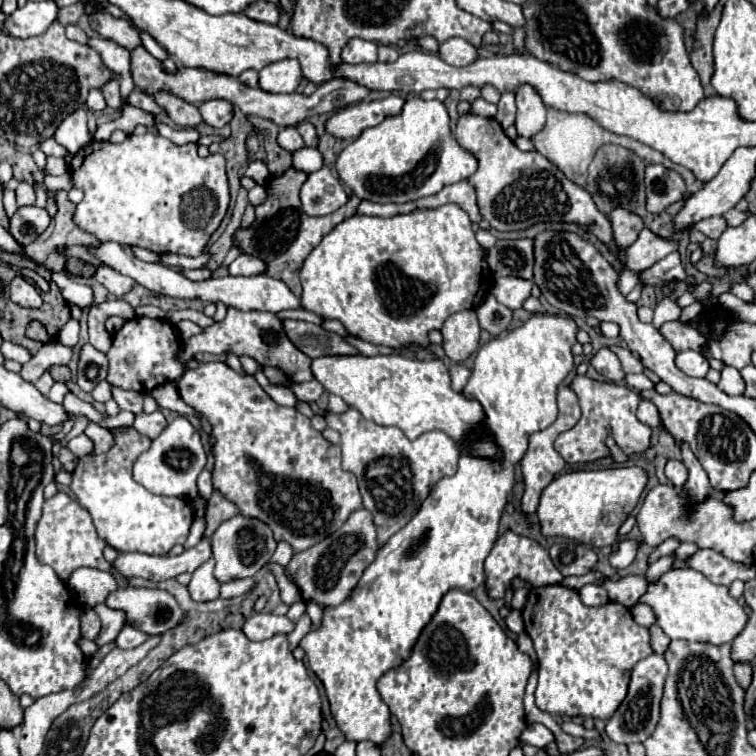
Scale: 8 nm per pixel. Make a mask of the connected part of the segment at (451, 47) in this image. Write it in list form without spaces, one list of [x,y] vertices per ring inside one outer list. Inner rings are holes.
[[[449,39],[441,45],[441,57],[443,61],[447,61],[449,65],[455,65],[455,67],[463,67],[463,65],[469,65],[471,61],[475,61],[479,57],[477,53],[477,47],[473,47],[469,41],[465,39]]]

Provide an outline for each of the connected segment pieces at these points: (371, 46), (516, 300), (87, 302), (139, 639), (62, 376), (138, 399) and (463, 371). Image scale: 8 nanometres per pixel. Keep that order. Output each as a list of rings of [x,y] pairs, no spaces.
[[[351,39],[341,51],[341,61],[349,63],[349,65],[375,63],[377,61],[377,43],[363,41],[363,39]]]
[[[499,277],[495,279],[491,293],[505,307],[519,309],[523,301],[531,295],[531,287],[533,287],[533,281],[527,281],[521,277]]]
[[[53,273],[53,281],[57,283],[63,299],[79,309],[89,309],[93,305],[93,289],[83,283],[71,281],[65,273]]]
[[[125,625],[121,629],[121,633],[117,635],[117,639],[115,639],[115,645],[121,647],[121,649],[133,649],[133,647],[141,645],[145,639],[147,639],[147,635],[143,631],[139,631],[139,629],[131,627],[131,625]]]
[[[51,365],[47,371],[51,373],[51,377],[53,377],[55,381],[63,381],[63,383],[65,383],[65,381],[71,379],[71,371],[69,371],[67,365]]]
[[[113,387],[113,399],[119,403],[121,409],[131,411],[135,415],[143,413],[143,395],[135,393],[135,391],[125,391],[119,387]]]
[[[453,365],[453,367],[449,369],[449,375],[451,375],[453,389],[455,389],[455,391],[461,391],[461,389],[465,387],[465,383],[469,381],[471,371],[469,371],[465,365]]]

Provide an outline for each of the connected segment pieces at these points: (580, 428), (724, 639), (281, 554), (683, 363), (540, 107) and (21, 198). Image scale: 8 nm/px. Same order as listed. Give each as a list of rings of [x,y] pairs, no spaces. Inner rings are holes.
[[[577,375],[573,379],[571,389],[579,397],[583,415],[581,415],[581,421],[573,429],[561,433],[555,441],[555,449],[561,453],[561,457],[567,463],[587,463],[587,461],[609,456],[609,449],[604,442],[607,435],[615,437],[615,443],[623,449],[625,455],[643,453],[649,447],[651,429],[635,417],[635,411],[639,405],[639,395],[633,389],[629,389],[625,385],[617,385],[617,383],[593,381],[589,377],[581,377],[581,375]]]
[[[671,569],[655,585],[649,585],[649,591],[639,599],[647,603],[655,615],[657,625],[671,639],[699,641],[711,645],[731,643],[747,625],[747,613],[743,607],[729,595],[729,589],[723,585],[711,583],[703,573],[695,569]]]
[[[281,541],[281,543],[277,545],[277,549],[275,549],[275,553],[273,553],[271,561],[273,561],[273,563],[283,565],[287,579],[293,583],[293,579],[291,579],[291,577],[289,577],[289,573],[287,573],[287,563],[289,563],[289,559],[291,559],[291,557],[293,557],[293,549],[291,549],[291,545],[287,545],[285,541]]]
[[[683,351],[675,359],[677,367],[691,377],[705,377],[709,371],[709,361],[697,351]]]
[[[519,85],[519,89],[515,89],[515,99],[517,99],[517,123],[515,123],[517,133],[521,137],[531,137],[543,129],[547,107],[543,105],[539,93],[531,89],[531,85]]]
[[[19,181],[19,187],[15,189],[17,193],[17,205],[23,207],[23,205],[33,205],[35,203],[35,191],[33,191],[33,185],[29,185],[27,181]]]

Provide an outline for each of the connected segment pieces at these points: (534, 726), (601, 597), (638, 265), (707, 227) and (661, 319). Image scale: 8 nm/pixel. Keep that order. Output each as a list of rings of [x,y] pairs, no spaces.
[[[529,723],[521,735],[521,743],[529,743],[529,745],[535,745],[539,749],[549,745],[553,739],[555,737],[553,737],[551,729],[547,729],[543,723]]]
[[[585,585],[577,593],[579,593],[579,599],[583,601],[583,605],[587,605],[587,607],[591,607],[591,605],[605,605],[609,601],[607,591],[603,587],[597,587],[597,585]]]
[[[643,229],[639,239],[627,249],[627,269],[631,271],[641,271],[651,267],[655,261],[661,261],[663,257],[667,257],[671,251],[675,251],[679,247],[677,241],[669,241],[663,239],[659,235],[655,235],[649,229]]]
[[[709,217],[709,219],[695,223],[695,229],[705,233],[711,239],[719,239],[719,235],[725,231],[725,227],[727,227],[727,223],[725,223],[723,217]]]
[[[665,297],[663,301],[659,301],[659,305],[657,305],[657,309],[655,309],[653,325],[659,329],[663,323],[679,319],[679,315],[681,315],[681,307],[677,305],[677,301],[675,301],[675,299],[669,299],[669,297]]]

